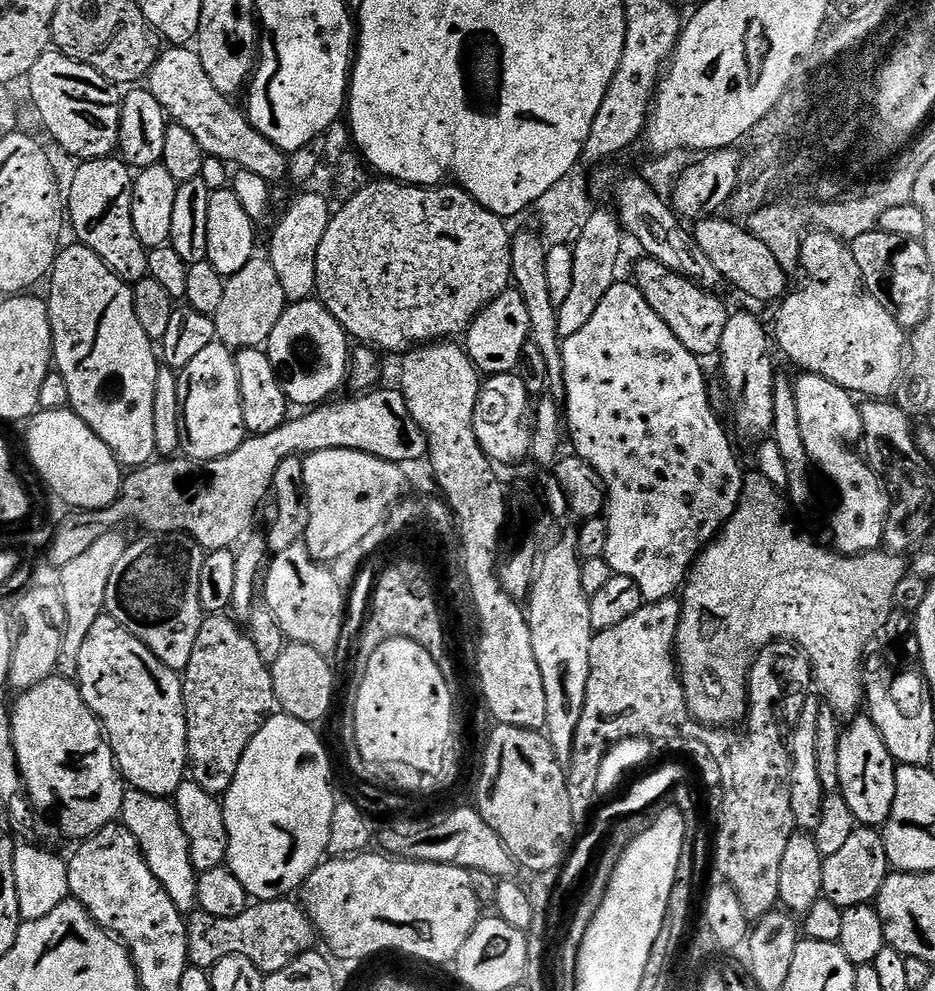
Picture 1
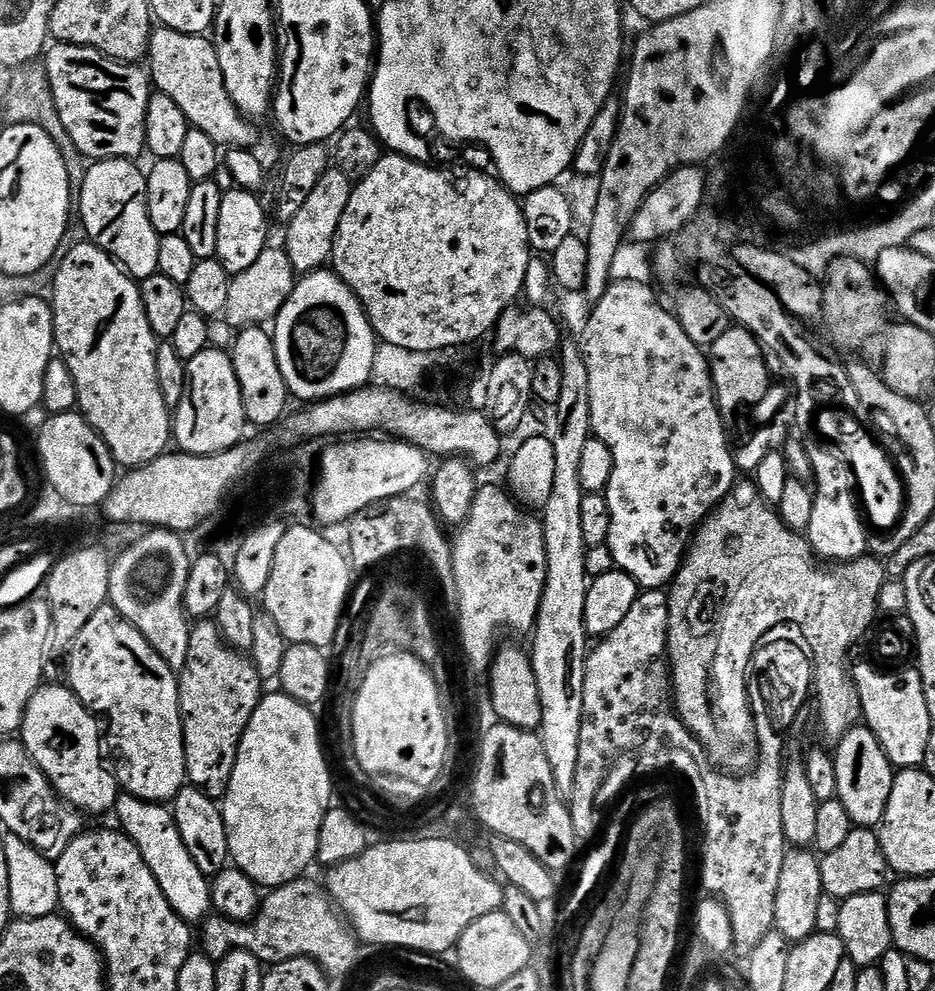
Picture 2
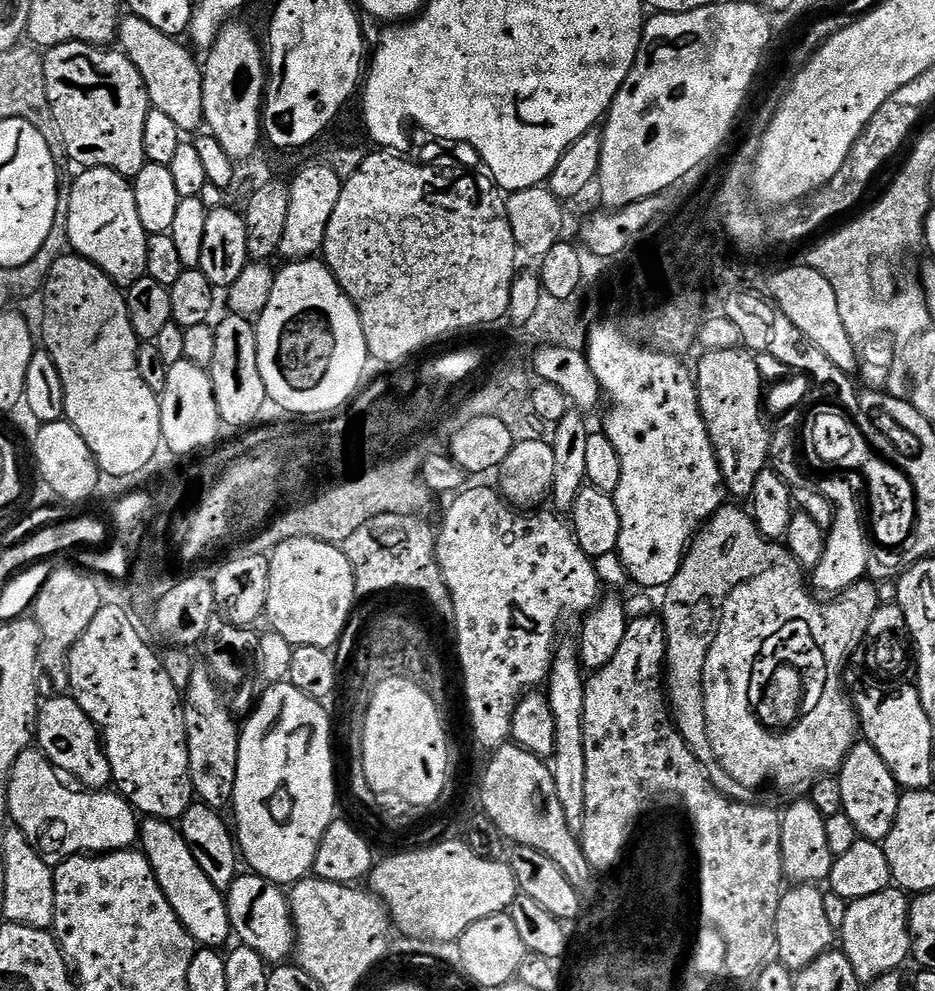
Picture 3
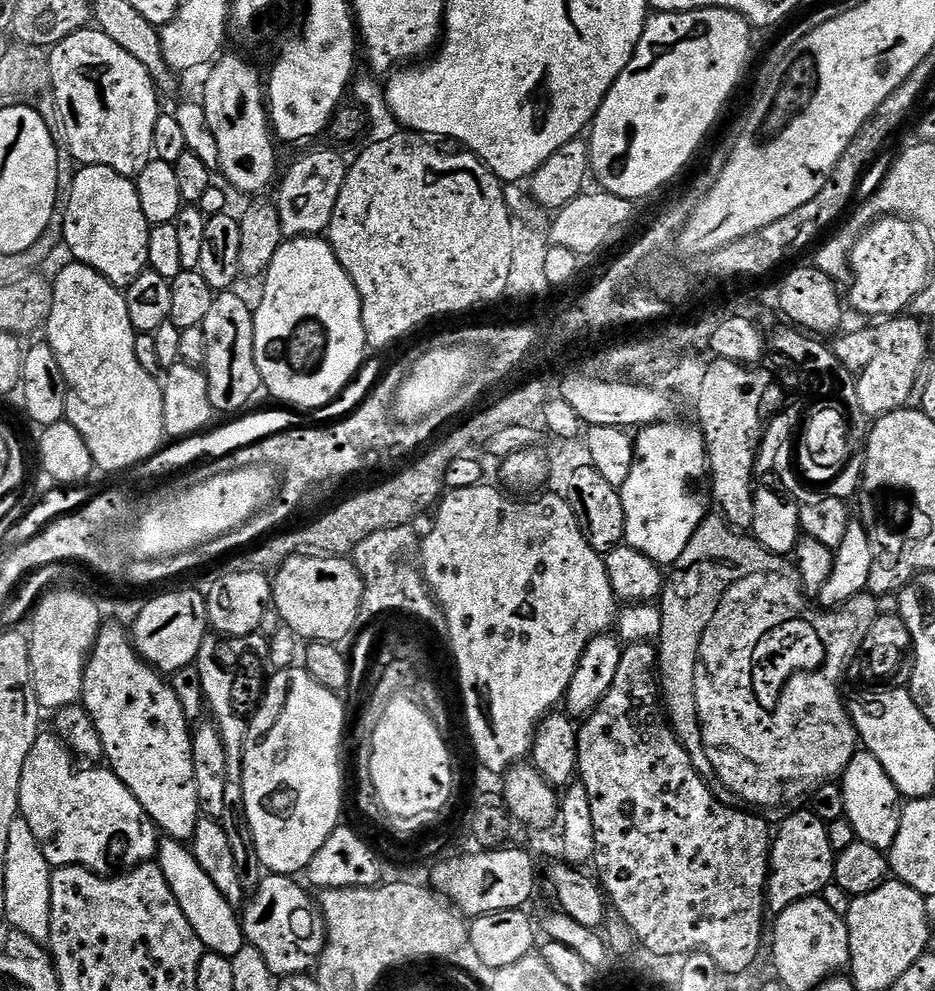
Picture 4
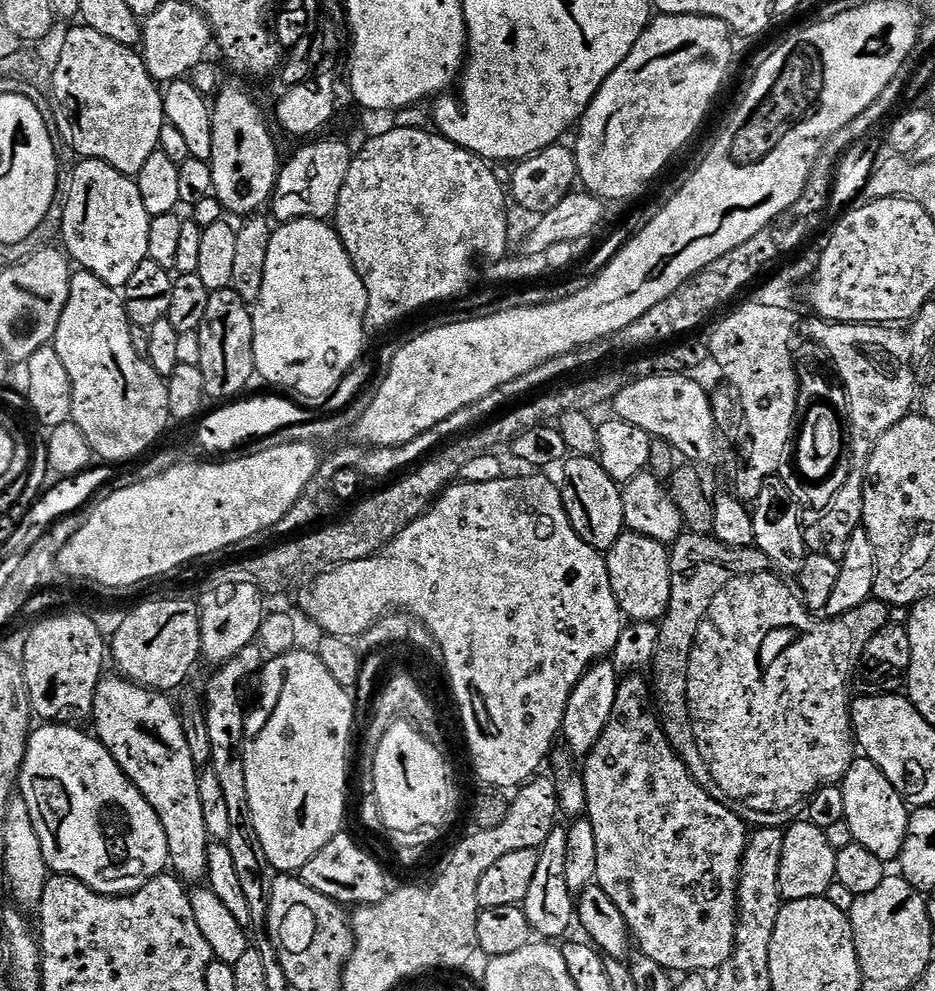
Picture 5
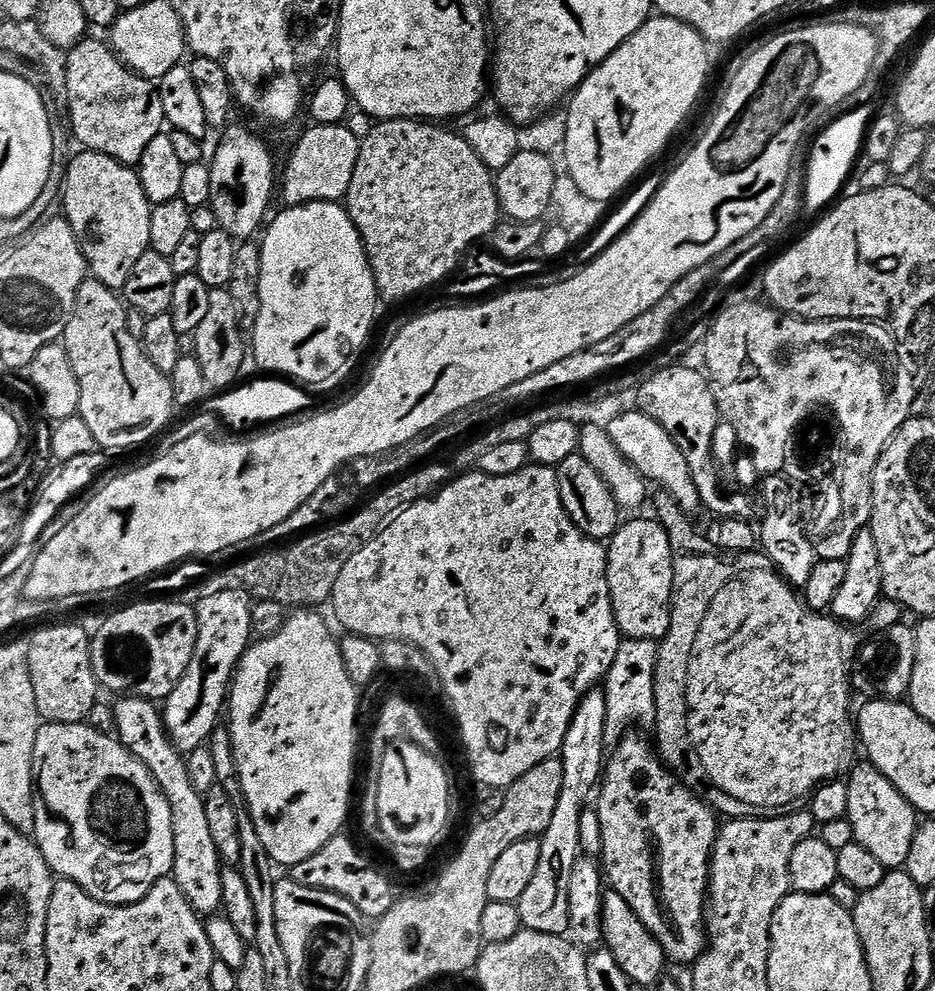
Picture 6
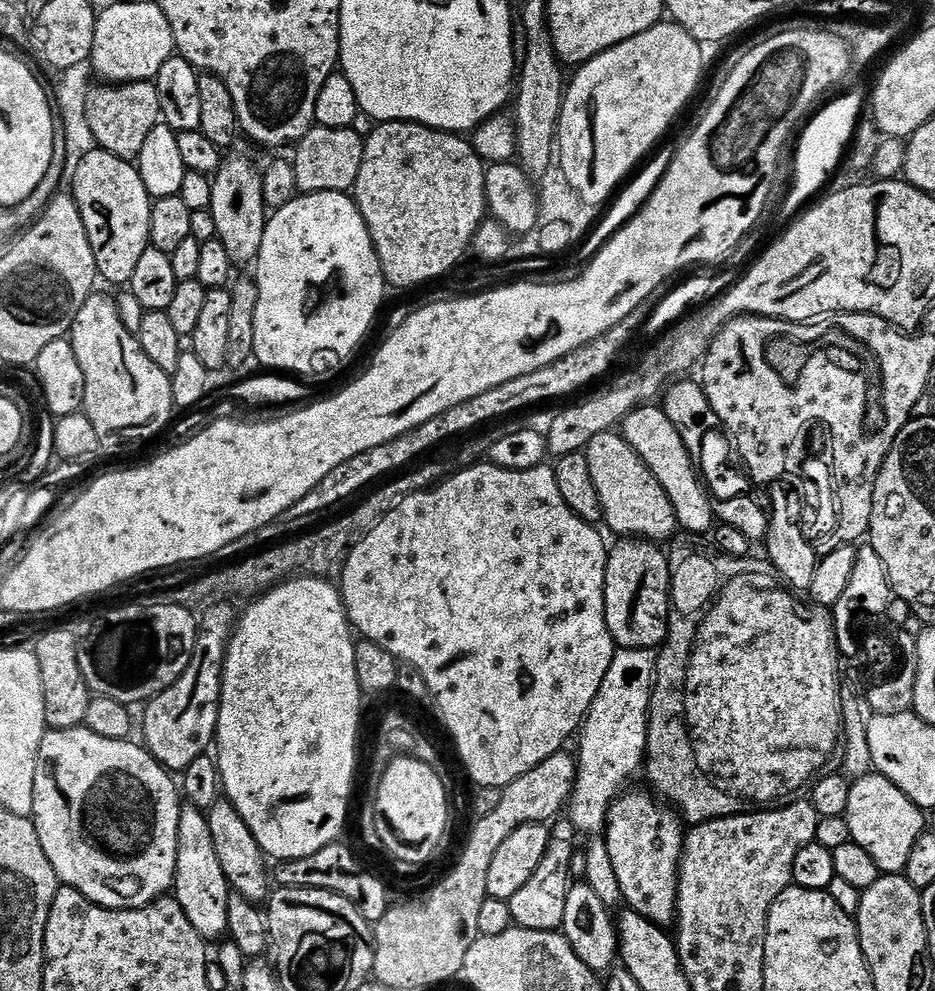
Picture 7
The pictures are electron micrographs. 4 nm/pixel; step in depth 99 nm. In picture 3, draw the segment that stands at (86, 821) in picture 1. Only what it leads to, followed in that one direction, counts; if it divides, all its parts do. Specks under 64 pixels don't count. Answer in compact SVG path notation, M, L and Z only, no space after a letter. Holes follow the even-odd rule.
M56 694L53 700L39 705L34 740L55 768L81 780L85 789L104 790L112 784L112 767L102 747L101 733L71 695Z

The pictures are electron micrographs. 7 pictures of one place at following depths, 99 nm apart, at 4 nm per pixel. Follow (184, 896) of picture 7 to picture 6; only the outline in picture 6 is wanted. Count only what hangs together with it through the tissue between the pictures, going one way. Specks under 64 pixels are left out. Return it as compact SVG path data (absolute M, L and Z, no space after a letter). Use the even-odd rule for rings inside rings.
M129 696L115 705L115 735L128 751L133 752L150 770L158 786L170 802L174 826L174 866L172 876L186 894L192 909L201 914L216 914L222 908L222 861L210 834L210 821L206 818L205 797L194 790L185 757L173 744L165 728L161 709L151 700Z

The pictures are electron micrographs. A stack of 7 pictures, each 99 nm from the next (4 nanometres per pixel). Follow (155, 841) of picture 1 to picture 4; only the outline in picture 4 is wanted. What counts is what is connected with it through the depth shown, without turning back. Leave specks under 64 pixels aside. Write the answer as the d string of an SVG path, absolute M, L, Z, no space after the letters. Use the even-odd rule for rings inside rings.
M161 839L158 844L158 863L174 898L178 898L178 906L182 906L182 914L186 914L186 922L194 926L194 934L204 943L209 953L231 957L238 954L246 946L244 926L237 909L218 894L218 886L210 882L206 870L198 866L191 847L187 843Z

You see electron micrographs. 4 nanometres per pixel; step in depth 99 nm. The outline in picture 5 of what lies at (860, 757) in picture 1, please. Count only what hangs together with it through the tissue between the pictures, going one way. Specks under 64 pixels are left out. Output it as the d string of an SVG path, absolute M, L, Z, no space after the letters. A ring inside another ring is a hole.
M856 758L847 773L842 787L846 798L846 814L844 820L850 826L850 834L855 843L866 846L870 854L879 860L896 862L900 859L900 851L906 842L908 829L909 805L905 804L903 796L894 790L892 783L878 770L878 766L867 758Z

